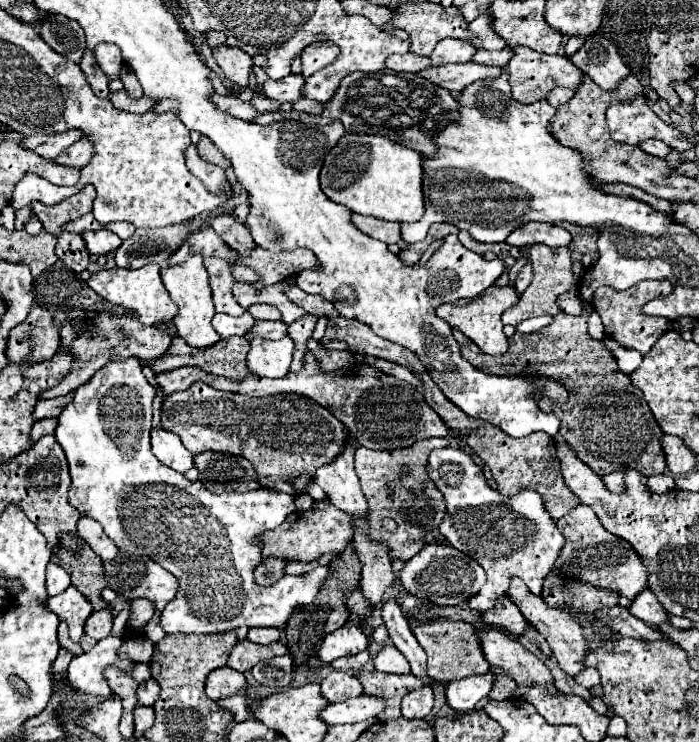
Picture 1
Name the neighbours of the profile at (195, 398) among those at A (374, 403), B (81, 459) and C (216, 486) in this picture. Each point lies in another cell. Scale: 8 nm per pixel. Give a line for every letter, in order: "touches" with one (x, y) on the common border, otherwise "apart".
A: touches (267, 396)
B: touches (280, 491)
C: touches (238, 455)

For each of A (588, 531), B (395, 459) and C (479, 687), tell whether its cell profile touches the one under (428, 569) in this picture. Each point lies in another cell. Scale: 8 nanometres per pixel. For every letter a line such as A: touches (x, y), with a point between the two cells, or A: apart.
A: apart
B: touches (415, 554)
C: apart

